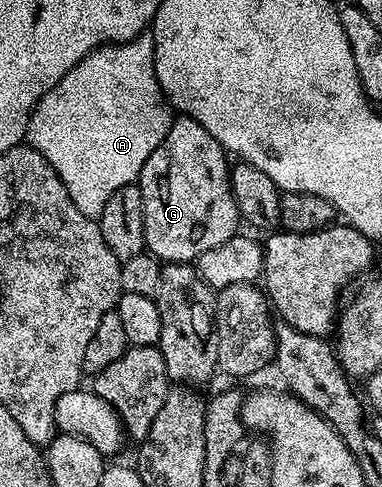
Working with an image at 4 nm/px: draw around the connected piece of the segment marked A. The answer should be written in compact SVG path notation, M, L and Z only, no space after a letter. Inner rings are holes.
M142 34L123 44L106 44L83 57L33 108L29 116L27 143L39 150L59 174L71 194L73 205L85 216L100 217L107 198L119 186L134 183L143 170L143 162L163 142L171 123L171 105L162 92L153 61L152 35Z

